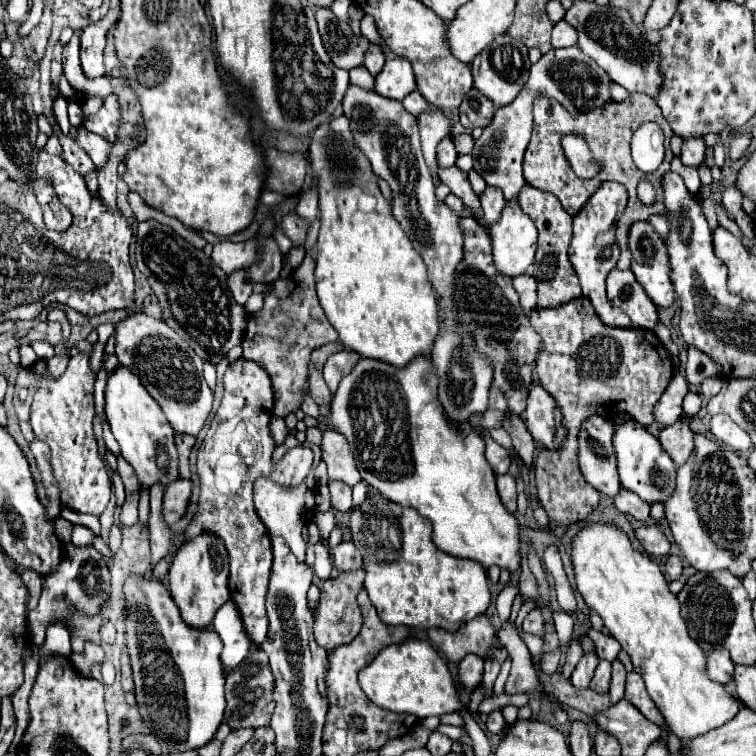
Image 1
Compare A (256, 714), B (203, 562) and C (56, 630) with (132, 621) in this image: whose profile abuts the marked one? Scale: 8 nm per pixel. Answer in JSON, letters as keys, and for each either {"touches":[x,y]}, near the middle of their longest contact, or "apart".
{"A":{"touches":[224,695]},"B":{"touches":[180,612]},"C":"apart"}

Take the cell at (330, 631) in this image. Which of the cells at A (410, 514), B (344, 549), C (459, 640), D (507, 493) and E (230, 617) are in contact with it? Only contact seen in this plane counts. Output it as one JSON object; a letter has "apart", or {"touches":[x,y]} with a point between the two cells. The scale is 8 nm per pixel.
{"A":{"touches":[364,577]},"B":{"touches":[349,572]},"C":"apart","D":"apart","E":"apart"}

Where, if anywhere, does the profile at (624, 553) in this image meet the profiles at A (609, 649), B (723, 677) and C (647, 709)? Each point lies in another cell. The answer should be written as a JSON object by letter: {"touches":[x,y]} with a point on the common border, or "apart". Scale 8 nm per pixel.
{"A":{"touches":[617,641]},"B":{"touches":[707,673]},"C":{"touches":[650,696]}}

